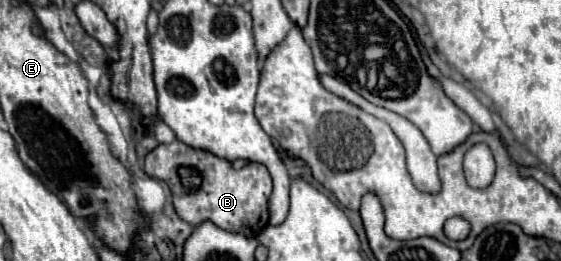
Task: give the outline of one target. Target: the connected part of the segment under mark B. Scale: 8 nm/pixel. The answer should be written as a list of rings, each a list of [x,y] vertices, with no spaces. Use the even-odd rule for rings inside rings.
[[[175,140],[171,144],[159,144],[155,150],[151,150],[145,156],[145,174],[157,180],[163,180],[173,196],[173,206],[175,212],[181,220],[197,226],[203,220],[211,220],[223,230],[229,232],[239,232],[243,236],[257,236],[269,220],[269,196],[271,196],[271,176],[267,168],[259,162],[251,162],[241,170],[235,170],[229,160],[217,158],[215,154],[201,150],[201,148],[191,148],[183,144],[181,140]],[[179,166],[193,166],[203,174],[203,184],[201,188],[189,192],[177,174]]]

